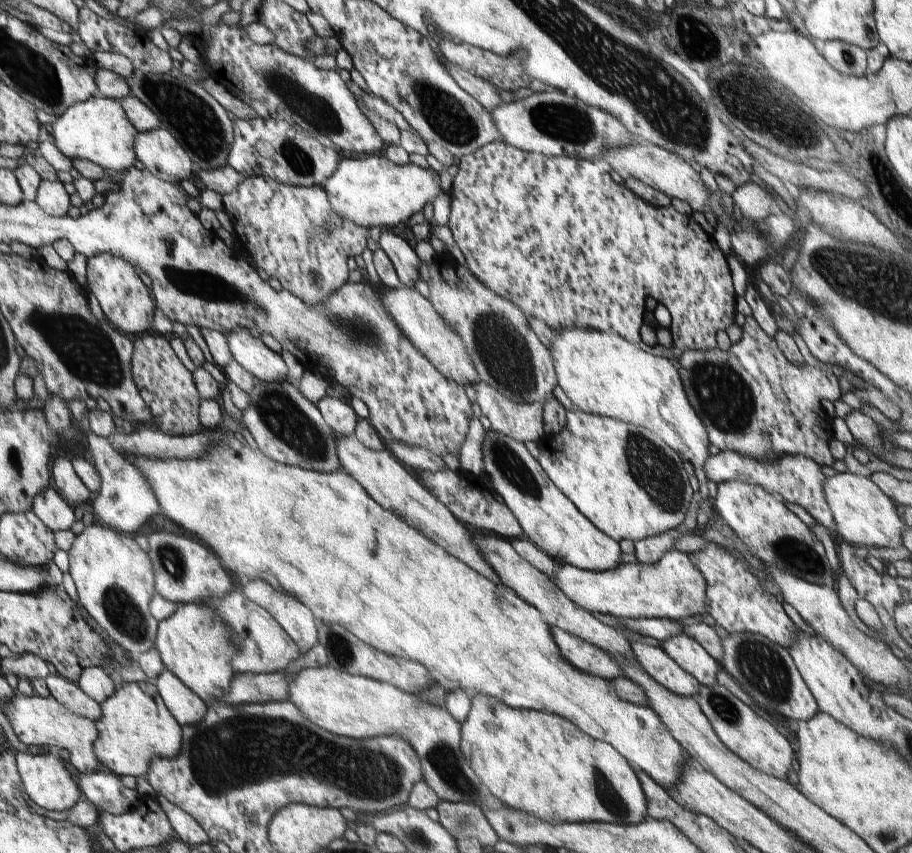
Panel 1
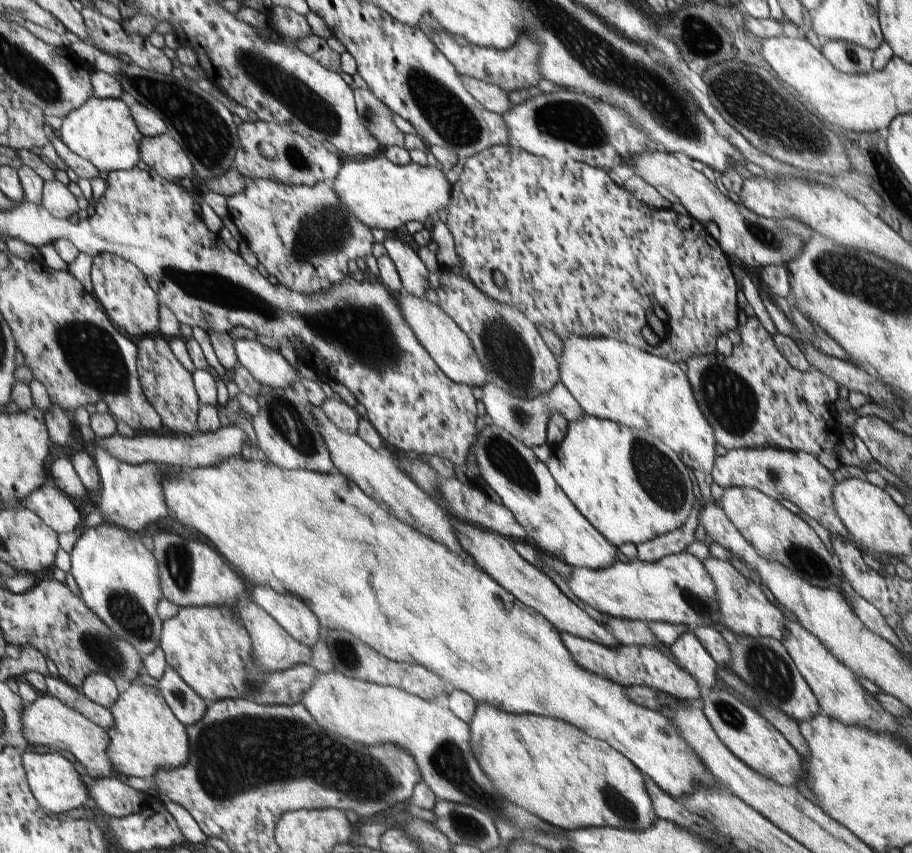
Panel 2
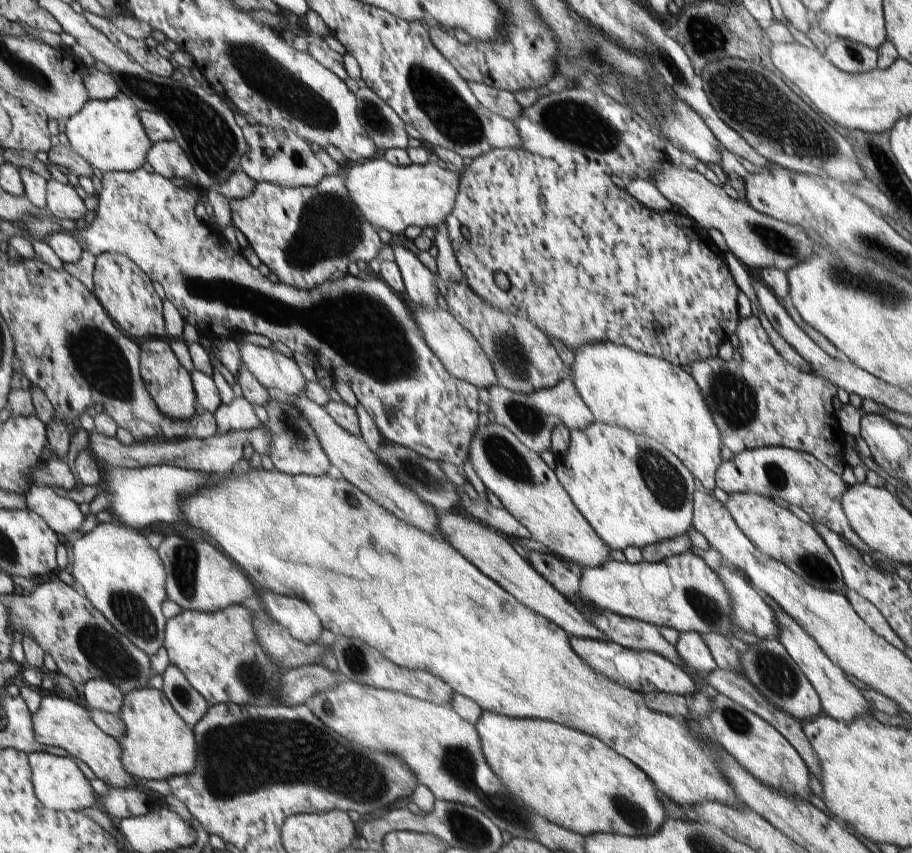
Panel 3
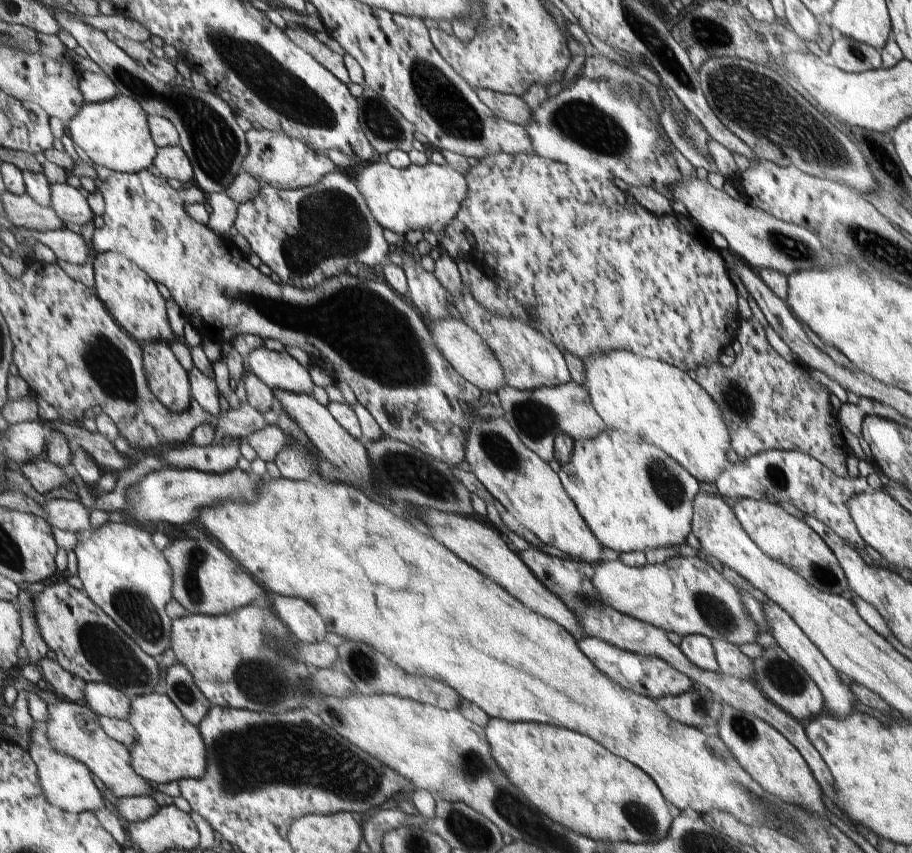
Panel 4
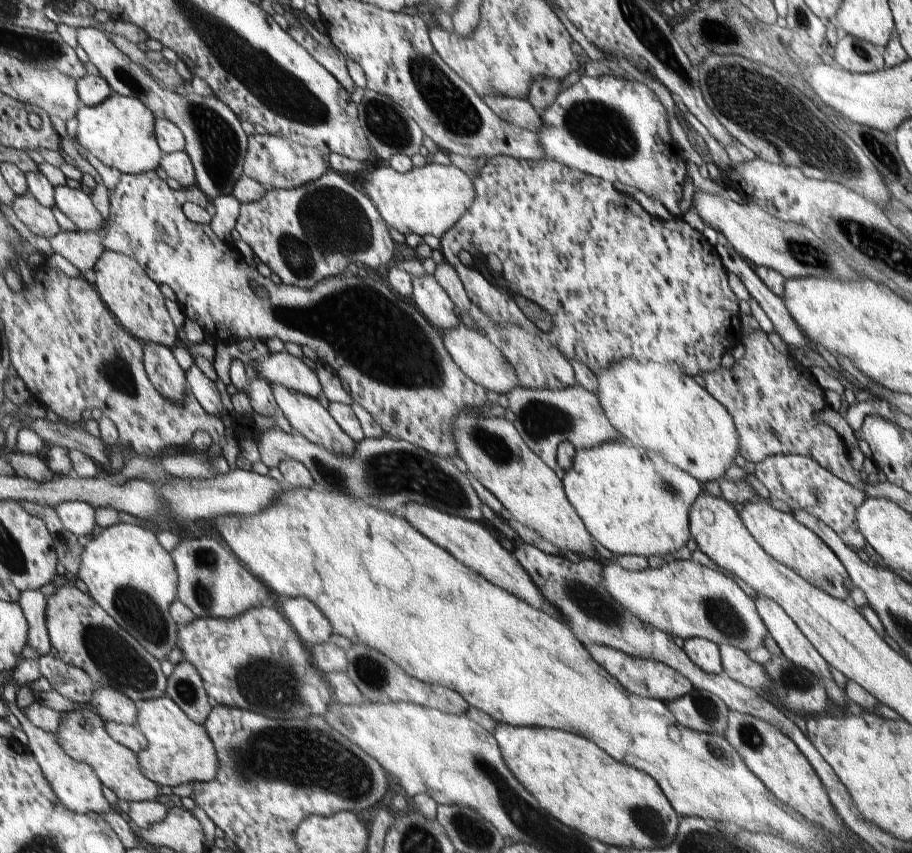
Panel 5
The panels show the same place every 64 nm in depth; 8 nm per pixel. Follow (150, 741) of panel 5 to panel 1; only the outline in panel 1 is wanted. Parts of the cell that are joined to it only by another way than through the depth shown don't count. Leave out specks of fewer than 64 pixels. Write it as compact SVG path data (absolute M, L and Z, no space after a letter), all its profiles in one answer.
M153 680L121 684L99 704L101 718L95 720L97 740L93 752L103 770L115 776L143 776L153 758L175 758L181 752L181 726L161 700Z

